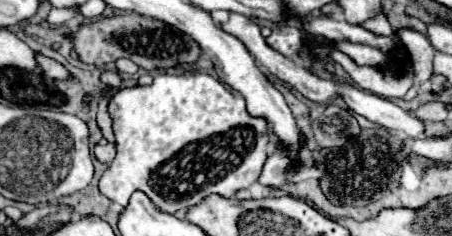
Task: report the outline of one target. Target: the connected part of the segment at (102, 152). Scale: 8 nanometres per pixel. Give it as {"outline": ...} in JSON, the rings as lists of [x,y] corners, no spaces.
{"outline":[[[107,143],[107,145],[95,145],[93,147],[93,153],[95,153],[95,157],[101,163],[107,163],[109,165],[115,159],[115,145],[111,145],[111,143]]]}

